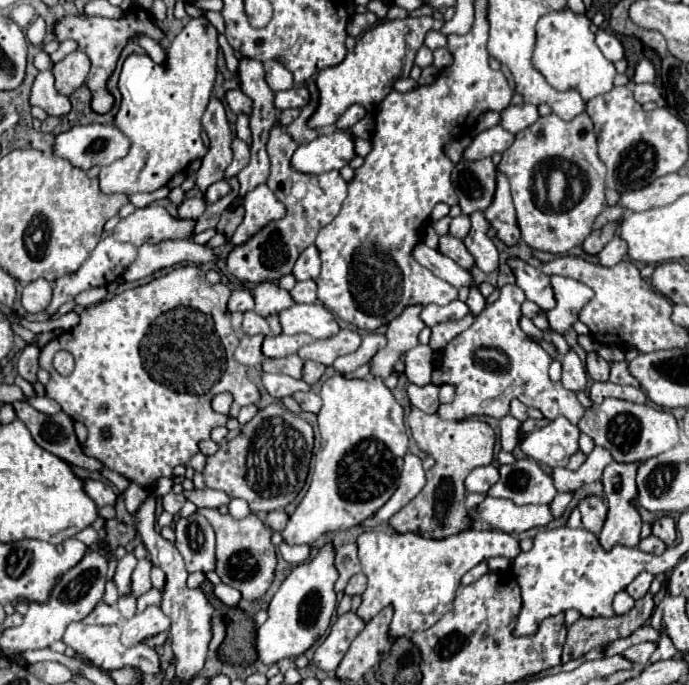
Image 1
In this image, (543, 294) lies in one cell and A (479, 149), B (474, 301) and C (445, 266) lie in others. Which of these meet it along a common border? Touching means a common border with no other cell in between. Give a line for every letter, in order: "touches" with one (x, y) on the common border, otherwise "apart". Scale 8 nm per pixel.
A: apart
B: apart
C: apart

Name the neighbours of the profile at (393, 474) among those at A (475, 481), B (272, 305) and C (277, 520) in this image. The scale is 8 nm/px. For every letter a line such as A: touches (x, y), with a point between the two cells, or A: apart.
A: apart
B: apart
C: touches (286, 524)

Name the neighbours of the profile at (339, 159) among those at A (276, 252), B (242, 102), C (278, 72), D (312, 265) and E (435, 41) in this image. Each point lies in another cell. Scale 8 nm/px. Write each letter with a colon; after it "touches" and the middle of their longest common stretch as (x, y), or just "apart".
A: touches (307, 173)
B: apart
C: apart
D: apart
E: apart

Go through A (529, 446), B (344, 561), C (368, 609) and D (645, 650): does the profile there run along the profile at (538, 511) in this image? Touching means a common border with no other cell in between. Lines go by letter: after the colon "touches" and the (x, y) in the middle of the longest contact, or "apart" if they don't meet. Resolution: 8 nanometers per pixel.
A: apart
B: apart
C: touches (510, 533)
D: apart

